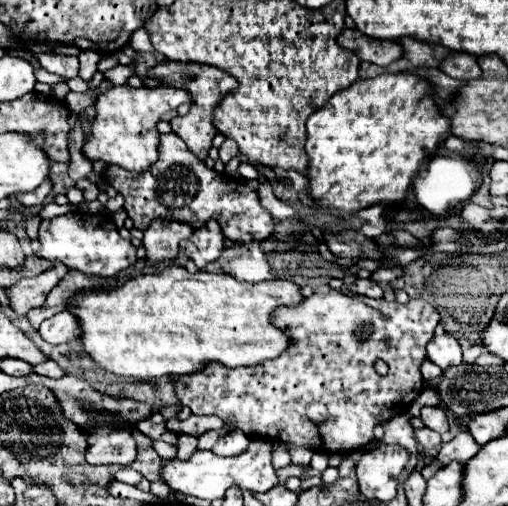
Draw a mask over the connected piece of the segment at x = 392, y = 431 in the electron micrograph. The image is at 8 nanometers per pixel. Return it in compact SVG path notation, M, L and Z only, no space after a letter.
M411 413L393 415L393 419L387 421L387 423L383 423L383 427L387 431L387 437L385 437L387 443L401 445L401 447L405 447L409 451L409 461L411 463L407 465L407 469L411 471L415 467L415 463L417 463L419 445L417 445L415 437L413 437L413 429L411 429L411 423L409 421L411 421Z

